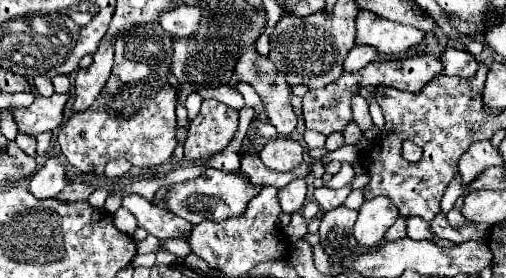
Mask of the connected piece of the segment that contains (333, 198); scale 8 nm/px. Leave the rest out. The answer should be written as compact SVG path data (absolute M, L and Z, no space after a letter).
M352 181L346 187L342 187L342 189L326 189L326 187L320 187L320 189L314 189L314 199L318 201L318 205L324 211L328 211L328 209L332 209L336 205L342 205L344 199L350 195L350 191L352 191Z

